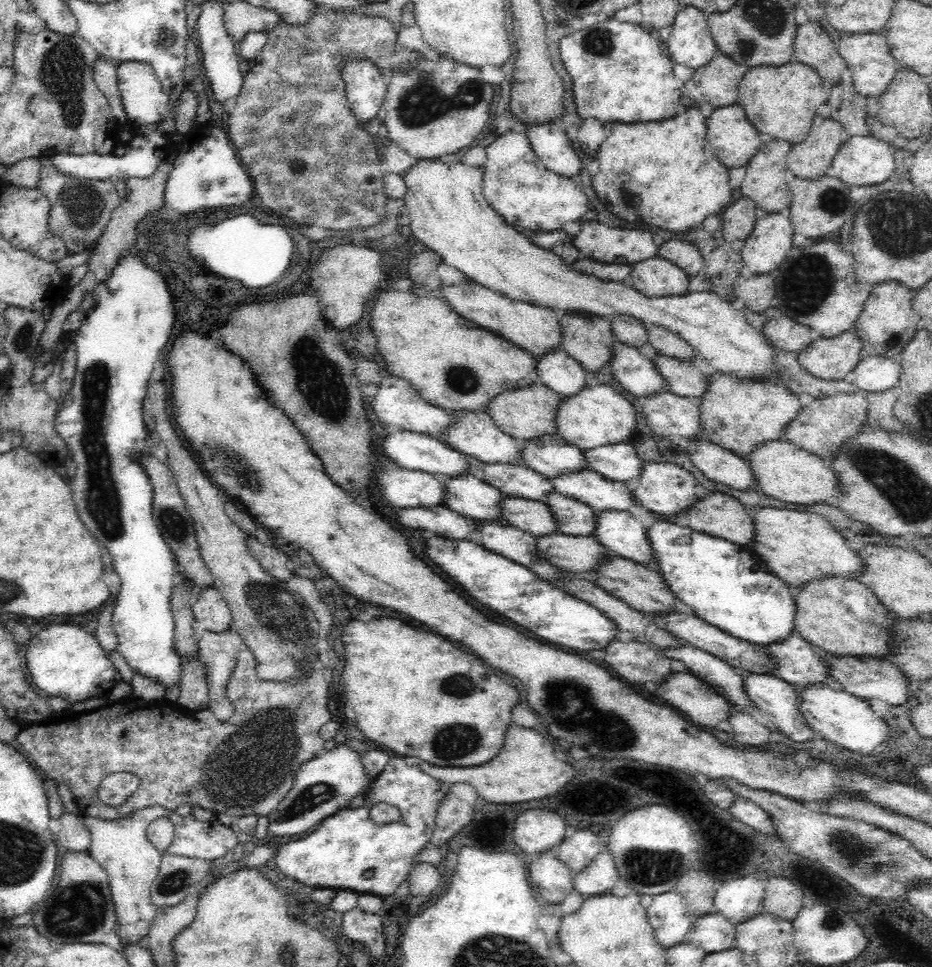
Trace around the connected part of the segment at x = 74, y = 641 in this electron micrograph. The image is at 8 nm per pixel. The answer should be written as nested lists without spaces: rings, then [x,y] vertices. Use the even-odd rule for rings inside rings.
[[[52,624],[25,647],[32,685],[45,696],[60,696],[70,704],[92,698],[108,699],[115,687],[115,670],[95,636],[78,626]]]

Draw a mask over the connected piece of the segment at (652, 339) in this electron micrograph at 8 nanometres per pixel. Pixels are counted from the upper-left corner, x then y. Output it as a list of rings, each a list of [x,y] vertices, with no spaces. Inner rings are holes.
[[[647,325],[649,343],[662,356],[678,358],[680,361],[691,362],[697,355],[697,352],[680,338],[676,333],[662,326]]]

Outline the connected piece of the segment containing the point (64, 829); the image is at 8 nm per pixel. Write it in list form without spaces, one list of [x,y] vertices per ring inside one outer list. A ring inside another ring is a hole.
[[[64,813],[59,818],[59,844],[69,852],[85,853],[90,847],[90,833],[82,823],[82,814]]]

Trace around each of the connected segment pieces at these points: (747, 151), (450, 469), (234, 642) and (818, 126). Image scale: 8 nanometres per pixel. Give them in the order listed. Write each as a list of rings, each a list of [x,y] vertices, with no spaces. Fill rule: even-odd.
[[[736,104],[717,108],[707,118],[707,141],[727,169],[742,168],[758,152],[760,133]]]
[[[400,430],[399,433],[386,436],[382,442],[382,450],[390,456],[394,464],[411,470],[430,474],[439,474],[444,477],[461,477],[470,474],[471,462],[468,454],[450,448],[440,438]]]
[[[233,626],[229,627],[228,630],[224,630],[224,632],[220,632],[220,634],[210,630],[199,630],[197,639],[199,656],[201,656],[201,661],[205,664],[209,688],[209,702],[207,708],[214,713],[214,717],[216,717],[218,721],[228,722],[236,712],[235,706],[227,695],[227,684],[236,668],[238,652],[244,650],[247,646]]]
[[[815,115],[808,136],[789,150],[785,164],[787,170],[796,178],[809,181],[826,175],[843,143],[842,130],[838,121]]]

